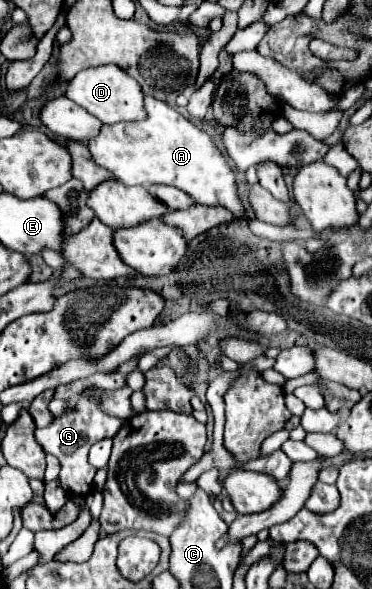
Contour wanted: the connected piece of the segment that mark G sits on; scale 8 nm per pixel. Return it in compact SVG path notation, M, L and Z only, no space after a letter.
M87 388L87 390L83 390L81 396L75 402L75 412L67 412L67 414L55 416L55 420L47 428L35 430L35 438L43 446L43 450L47 454L53 454L53 456L59 458L59 462L61 462L59 482L71 494L83 494L85 496L85 494L91 492L95 468L89 466L87 452L89 452L91 444L95 444L97 440L101 440L101 438L97 438L97 432L105 432L105 428L113 428L113 432L115 432L115 428L117 428L117 420L111 418L109 414L105 414L101 410L99 396L101 396L99 388Z

